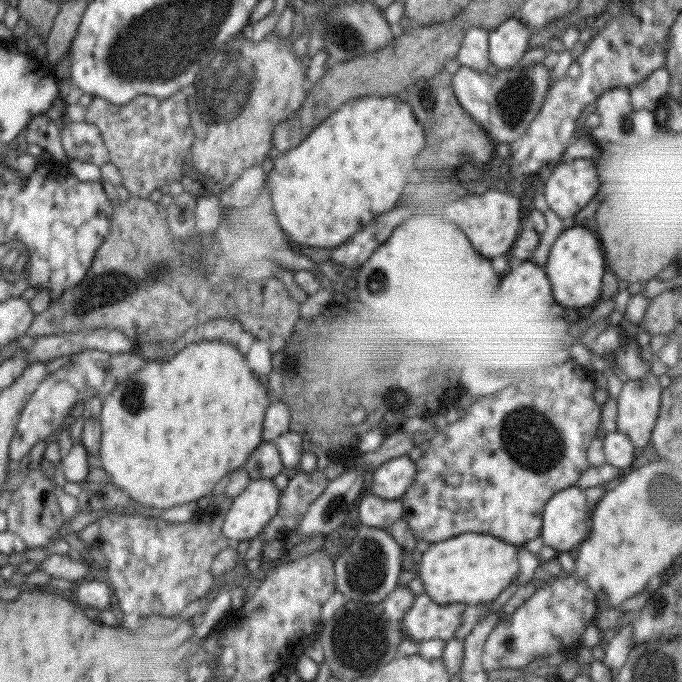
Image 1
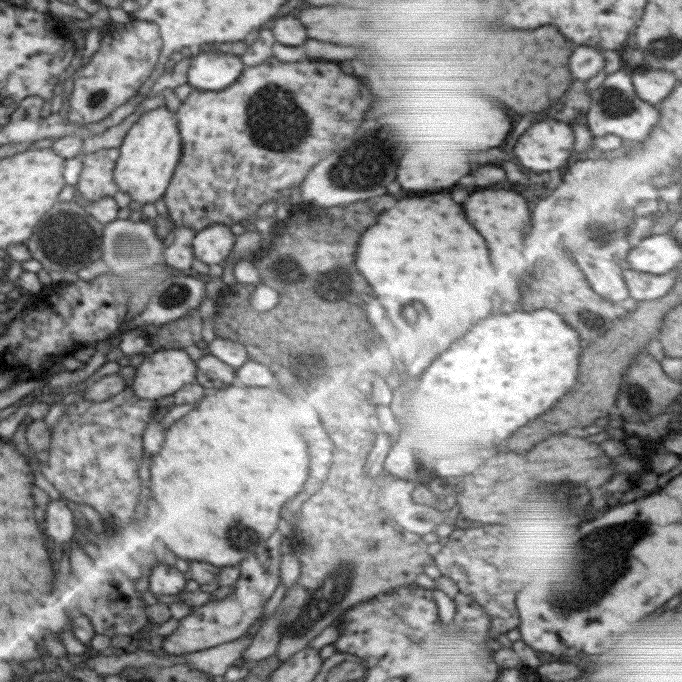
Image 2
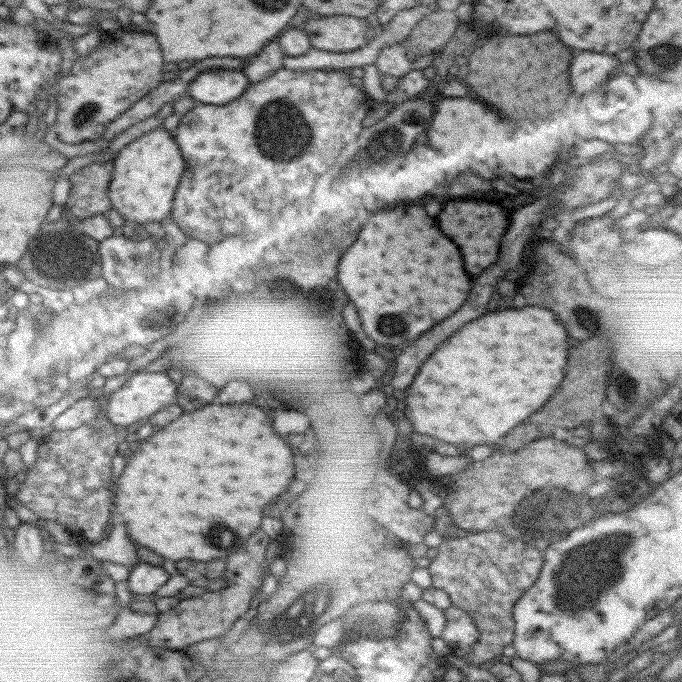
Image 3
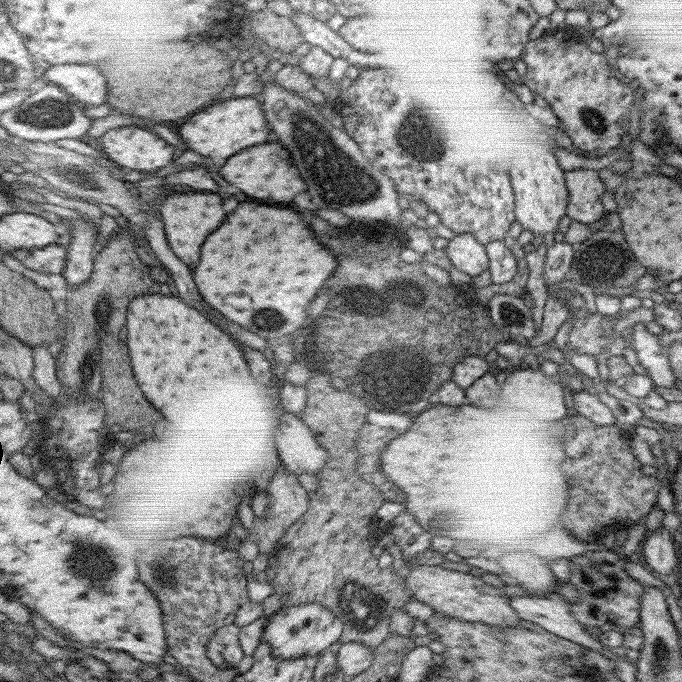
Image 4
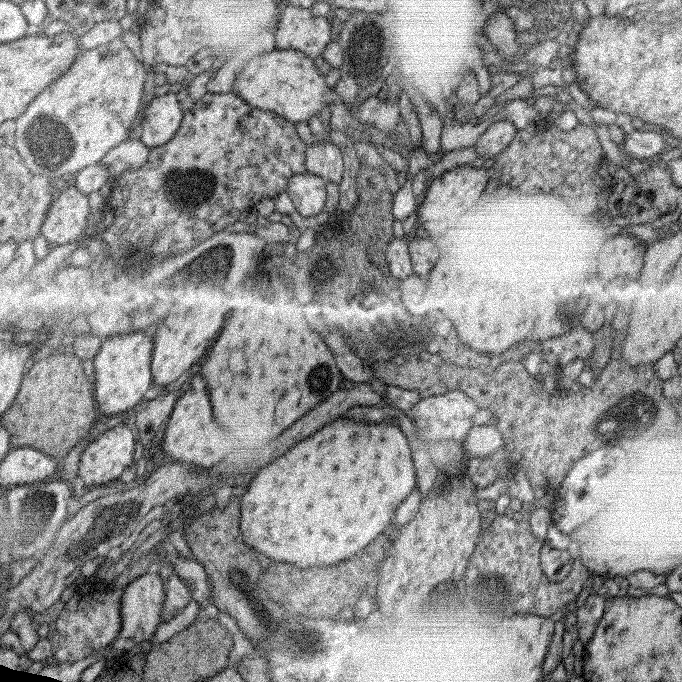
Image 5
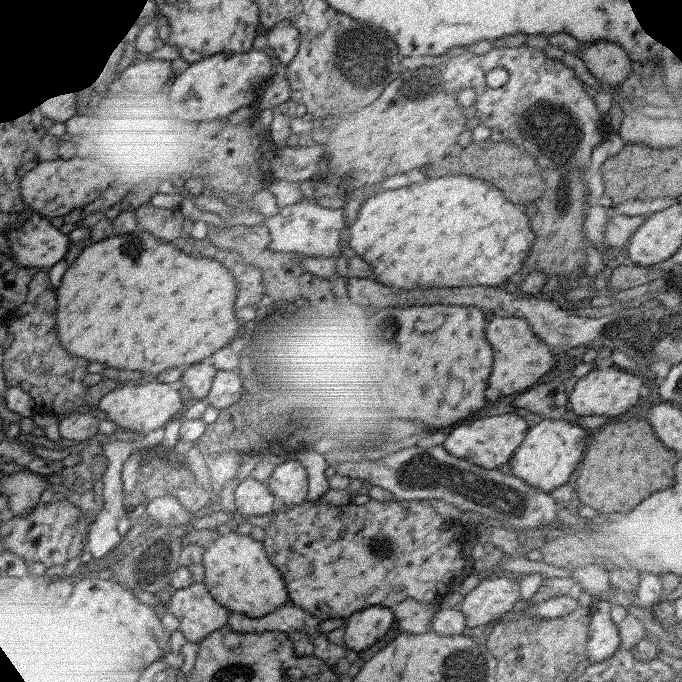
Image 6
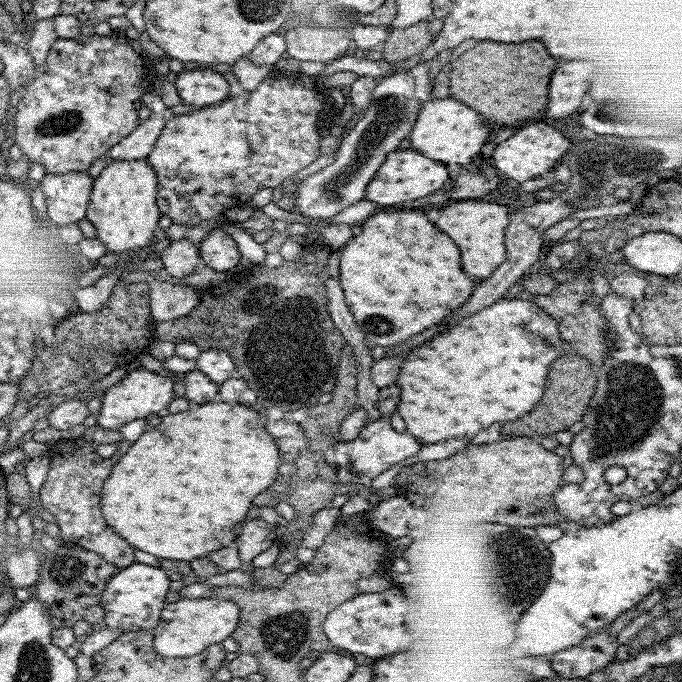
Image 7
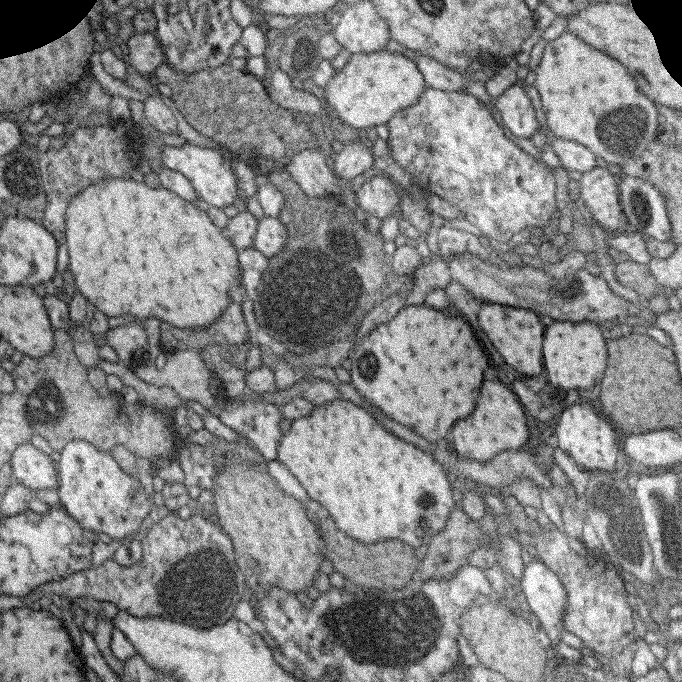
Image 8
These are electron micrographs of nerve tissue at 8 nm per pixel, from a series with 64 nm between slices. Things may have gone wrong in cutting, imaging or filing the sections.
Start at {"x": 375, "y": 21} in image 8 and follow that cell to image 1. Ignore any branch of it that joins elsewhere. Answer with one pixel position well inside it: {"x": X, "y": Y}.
{"x": 425, "y": 619}

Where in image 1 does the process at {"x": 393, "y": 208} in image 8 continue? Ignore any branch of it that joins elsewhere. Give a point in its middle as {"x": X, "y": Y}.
{"x": 393, "y": 477}

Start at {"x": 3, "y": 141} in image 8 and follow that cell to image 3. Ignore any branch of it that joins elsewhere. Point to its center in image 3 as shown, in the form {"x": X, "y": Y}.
{"x": 29, "y": 544}

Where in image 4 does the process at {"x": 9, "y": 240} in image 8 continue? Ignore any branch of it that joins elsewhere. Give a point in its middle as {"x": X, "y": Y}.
{"x": 527, "y": 568}

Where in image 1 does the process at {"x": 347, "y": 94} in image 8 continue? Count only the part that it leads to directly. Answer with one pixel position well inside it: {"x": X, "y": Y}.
{"x": 472, "y": 568}

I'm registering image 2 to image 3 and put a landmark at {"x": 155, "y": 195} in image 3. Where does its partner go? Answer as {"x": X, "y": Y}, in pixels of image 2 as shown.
{"x": 151, "y": 181}

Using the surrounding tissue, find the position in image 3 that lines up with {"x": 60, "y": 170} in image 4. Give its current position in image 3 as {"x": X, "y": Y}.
{"x": 604, "y": 180}

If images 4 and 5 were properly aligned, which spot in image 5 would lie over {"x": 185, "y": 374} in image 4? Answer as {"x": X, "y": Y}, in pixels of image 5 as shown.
{"x": 330, "y": 504}

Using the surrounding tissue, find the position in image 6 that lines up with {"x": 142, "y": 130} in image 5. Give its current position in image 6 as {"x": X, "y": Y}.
{"x": 387, "y": 629}

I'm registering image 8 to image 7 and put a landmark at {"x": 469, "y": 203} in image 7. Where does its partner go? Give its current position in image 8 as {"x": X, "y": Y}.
{"x": 518, "y": 405}

